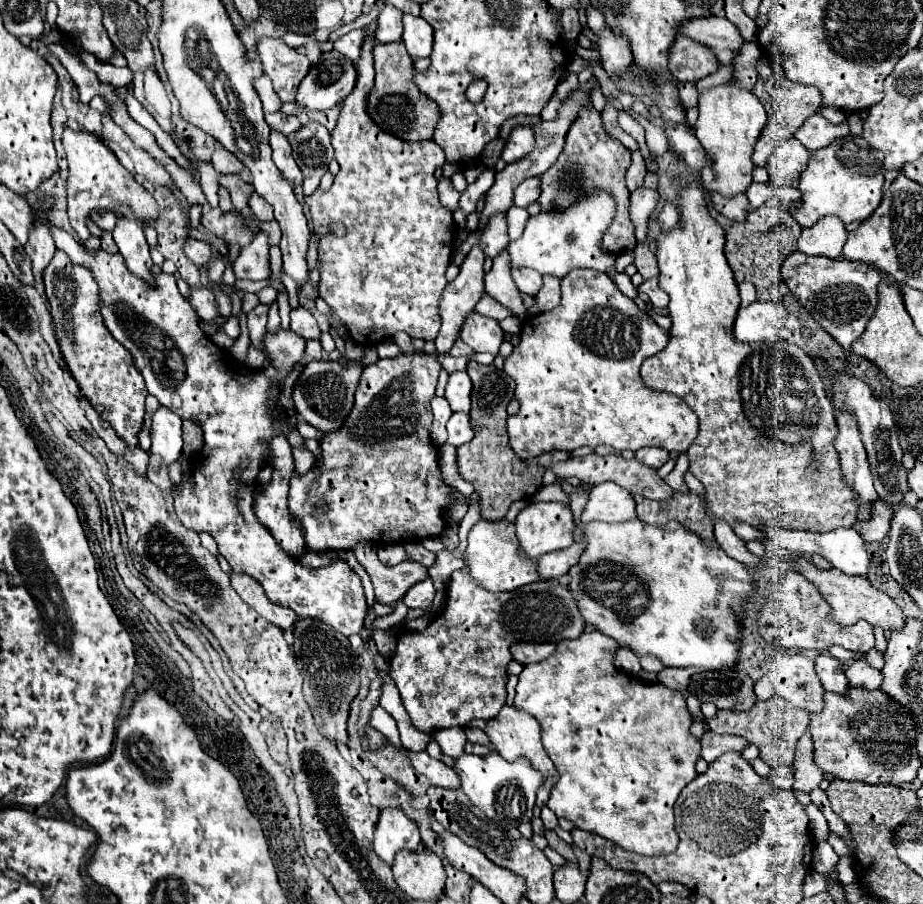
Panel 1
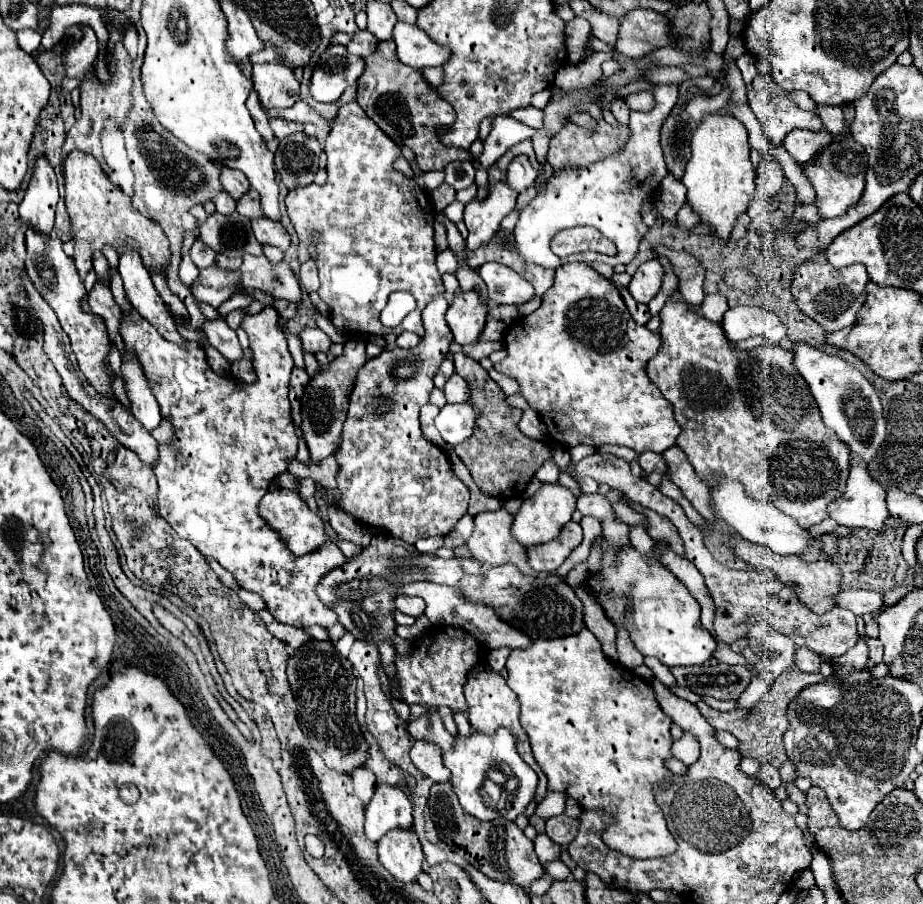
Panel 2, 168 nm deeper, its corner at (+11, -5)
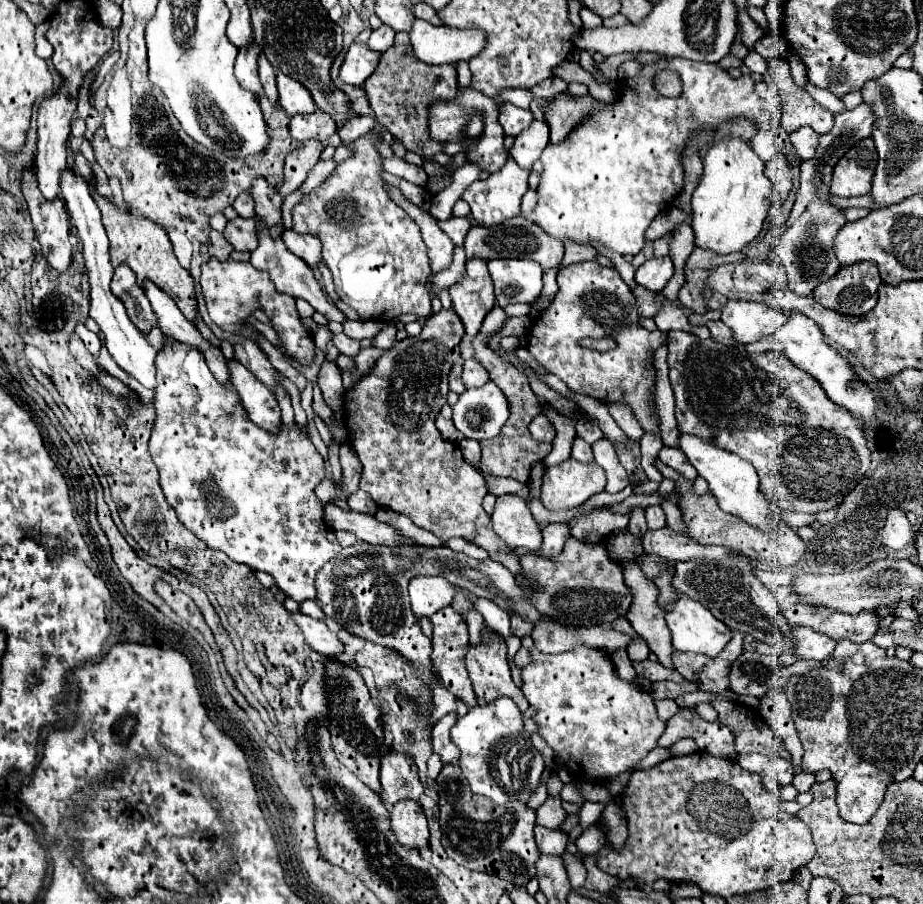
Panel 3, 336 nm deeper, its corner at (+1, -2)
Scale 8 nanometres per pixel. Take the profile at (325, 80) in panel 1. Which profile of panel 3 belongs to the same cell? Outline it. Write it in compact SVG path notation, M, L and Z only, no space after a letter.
M353 43L339 69L339 79L353 87L361 87L365 79L375 71L381 53L371 51L365 43Z

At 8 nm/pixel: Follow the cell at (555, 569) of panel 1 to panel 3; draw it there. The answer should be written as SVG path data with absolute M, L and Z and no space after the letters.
M565 523L547 525L543 529L543 545L541 545L543 557L557 557L563 551L569 535L571 535L571 527Z

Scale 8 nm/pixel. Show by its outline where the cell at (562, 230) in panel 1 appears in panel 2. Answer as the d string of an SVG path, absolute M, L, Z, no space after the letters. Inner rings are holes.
M657 84L653 90L655 106L651 112L638 112L631 110L629 130L631 136L625 146L605 160L593 162L583 168L561 168L553 172L545 188L521 210L521 218L515 226L515 244L517 252L537 266L559 268L567 262L603 262L609 266L615 264L629 264L639 248L639 240L647 234L649 226L641 220L643 204L651 202L655 196L661 180L669 174L663 152L659 146L659 130L663 120L669 116L671 108L677 100L677 84ZM575 226L593 226L603 236L617 244L615 256L603 256L597 252L577 252L565 258L559 258L551 252L551 240L559 230L575 228Z

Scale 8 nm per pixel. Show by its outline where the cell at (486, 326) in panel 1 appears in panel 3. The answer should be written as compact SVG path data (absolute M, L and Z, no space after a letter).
M469 259L465 277L457 285L449 287L449 293L453 299L453 309L465 325L465 333L473 339L479 333L485 315L495 307L487 261Z

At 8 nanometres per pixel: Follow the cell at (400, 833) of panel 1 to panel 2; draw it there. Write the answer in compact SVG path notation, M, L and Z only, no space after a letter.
M377 784L373 798L365 808L367 838L377 842L387 830L395 826L409 828L411 822L411 802L407 794L399 786Z

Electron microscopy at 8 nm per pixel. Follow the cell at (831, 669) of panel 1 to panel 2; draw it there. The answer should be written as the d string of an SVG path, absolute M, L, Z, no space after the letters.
M797 648L795 650L795 664L799 670L803 672L819 672L819 664L821 664L821 656L817 652L813 652L811 648Z

